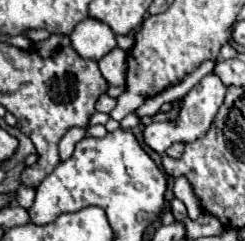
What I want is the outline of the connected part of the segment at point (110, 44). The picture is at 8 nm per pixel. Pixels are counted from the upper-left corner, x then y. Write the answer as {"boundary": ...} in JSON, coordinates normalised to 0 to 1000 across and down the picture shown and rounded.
{"boundary":[[[384,71],[318,95],[286,137],[286,170],[318,228],[335,228],[343,245],[408,253],[424,228],[473,203],[473,145],[457,137],[457,120]]]}

